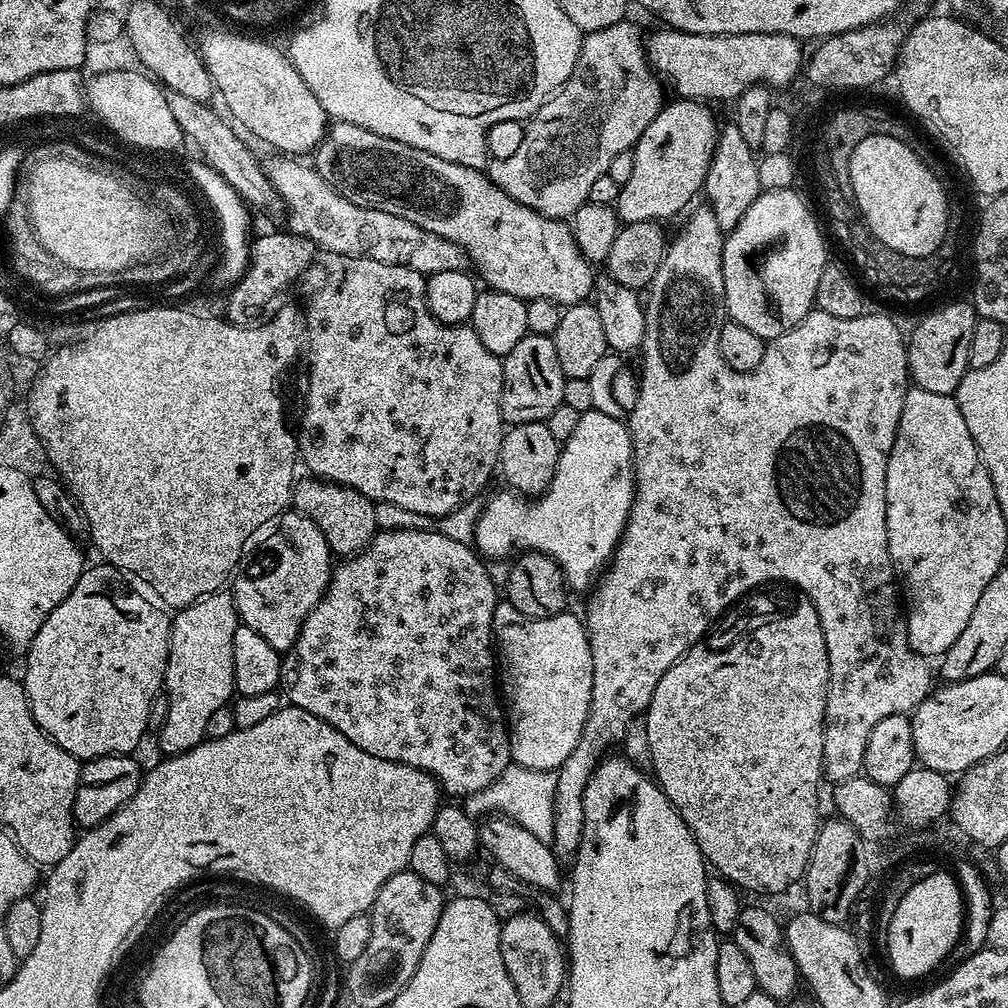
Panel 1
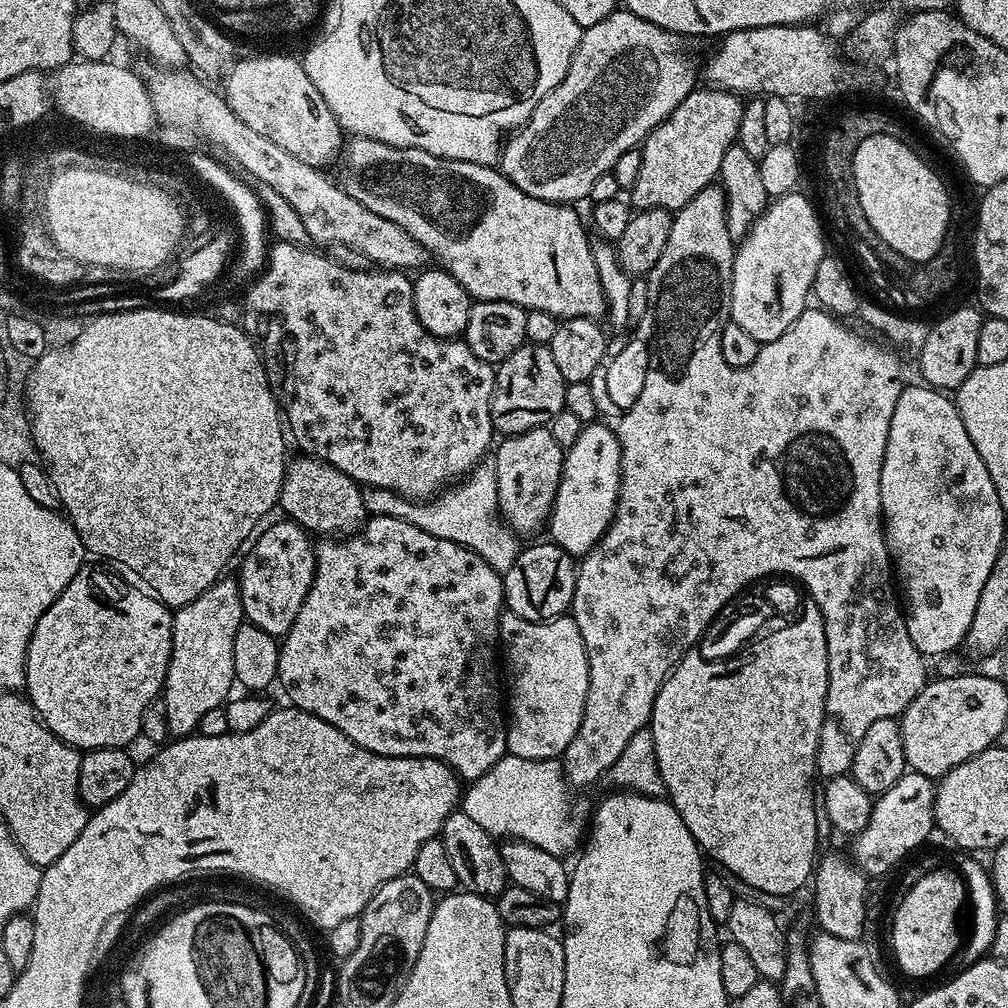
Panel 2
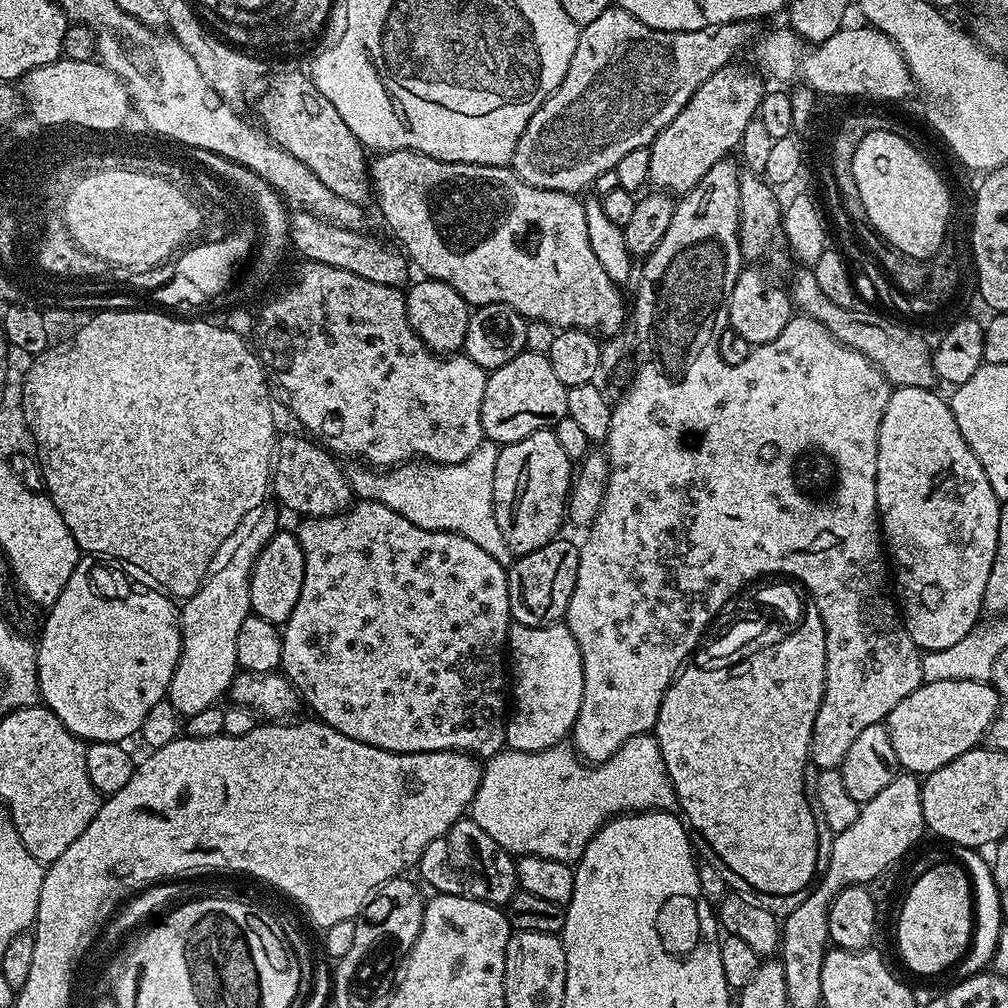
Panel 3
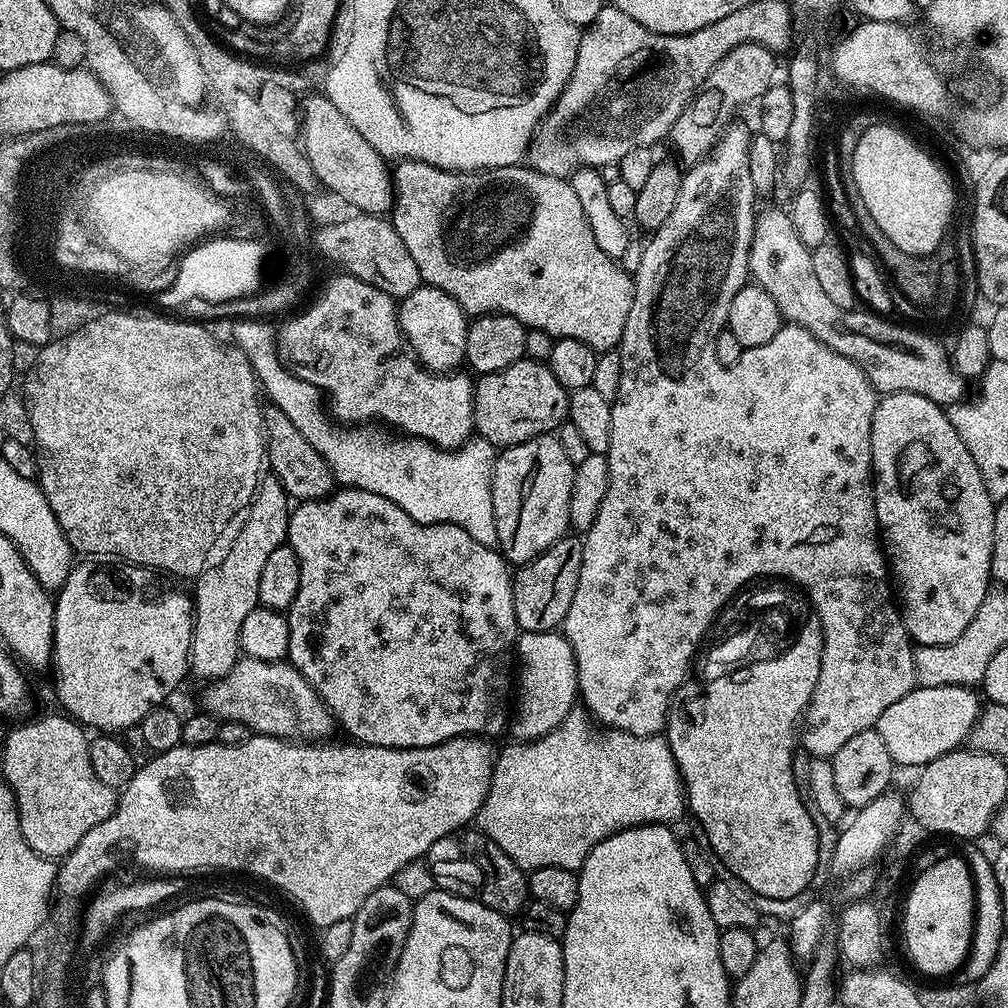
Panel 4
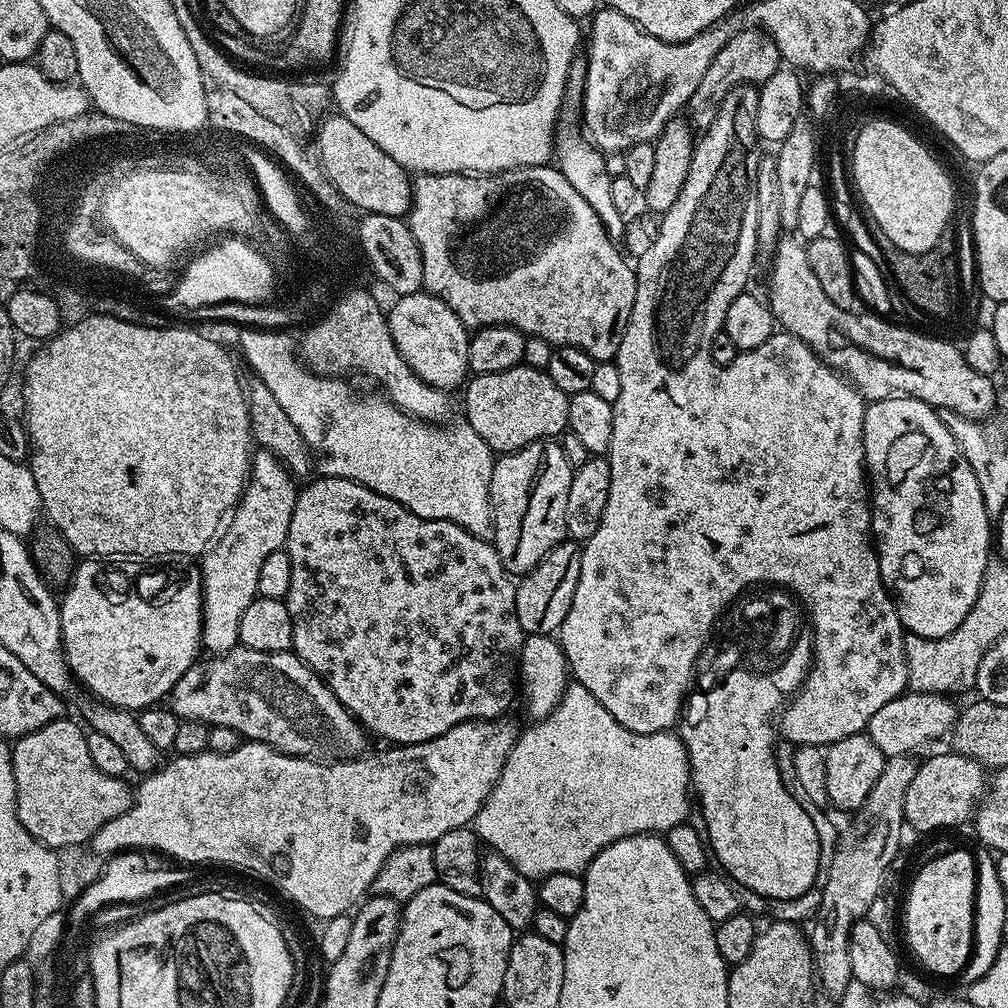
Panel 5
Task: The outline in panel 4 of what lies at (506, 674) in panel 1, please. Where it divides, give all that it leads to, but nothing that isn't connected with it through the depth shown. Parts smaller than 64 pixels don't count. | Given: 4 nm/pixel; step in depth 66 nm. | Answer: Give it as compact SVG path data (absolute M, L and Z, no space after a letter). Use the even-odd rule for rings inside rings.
M553 630L551 632L526 632L521 631L519 635L516 637L516 646L514 649L514 660L515 663L518 665L518 672L520 668L520 717L515 720L514 723L511 725L512 732L517 741L520 742L527 742L529 740L537 740L538 738L542 738L546 734L550 734L552 730L559 726L561 722L564 721L566 718L566 714L570 714L573 708L577 707L578 704L578 689L576 686L576 663L574 662L574 650L570 646L570 642L563 634L559 631Z

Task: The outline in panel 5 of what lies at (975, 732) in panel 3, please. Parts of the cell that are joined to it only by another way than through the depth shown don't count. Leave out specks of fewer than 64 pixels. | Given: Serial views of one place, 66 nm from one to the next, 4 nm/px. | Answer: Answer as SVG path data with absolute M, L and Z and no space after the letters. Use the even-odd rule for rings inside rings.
M905 691L904 695L886 702L882 710L870 718L866 735L882 750L885 758L890 756L912 756L919 748L932 744L951 733L956 724L958 708L951 704L947 695L939 692Z

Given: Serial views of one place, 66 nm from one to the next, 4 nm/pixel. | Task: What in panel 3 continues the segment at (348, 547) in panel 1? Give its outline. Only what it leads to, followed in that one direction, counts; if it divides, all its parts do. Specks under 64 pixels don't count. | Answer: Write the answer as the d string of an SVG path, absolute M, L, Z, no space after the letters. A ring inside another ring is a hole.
M307 435L279 437L274 453L274 471L270 488L286 507L297 512L297 517L336 516L353 503L352 488L348 485L341 461L326 448L313 442Z

